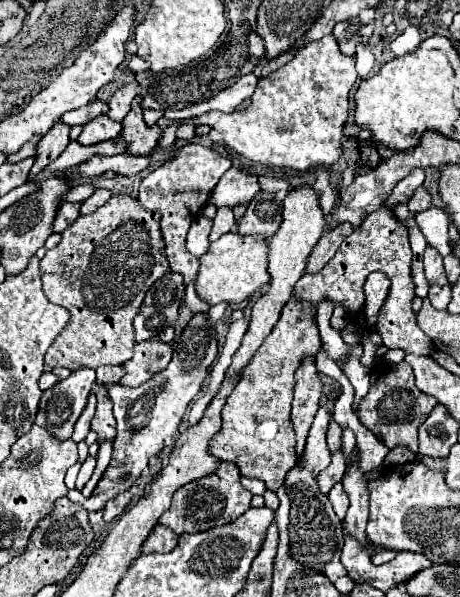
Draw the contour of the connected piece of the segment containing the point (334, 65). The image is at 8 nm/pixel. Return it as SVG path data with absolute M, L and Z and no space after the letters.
M326 35L318 41L312 41L304 49L300 49L290 63L272 71L268 77L258 79L256 91L252 95L252 103L246 109L232 111L232 113L208 111L200 117L172 121L170 125L164 127L162 137L158 141L158 149L166 149L174 143L174 133L180 123L190 123L190 125L212 127L214 131L218 131L224 137L228 147L232 147L240 155L244 155L256 163L268 165L268 167L284 167L284 169L294 169L294 171L330 167L330 165L338 163L342 157L342 125L346 123L346 117L348 117L348 93L358 79L354 63L356 63L356 57L344 55L340 51L340 45L334 35Z

